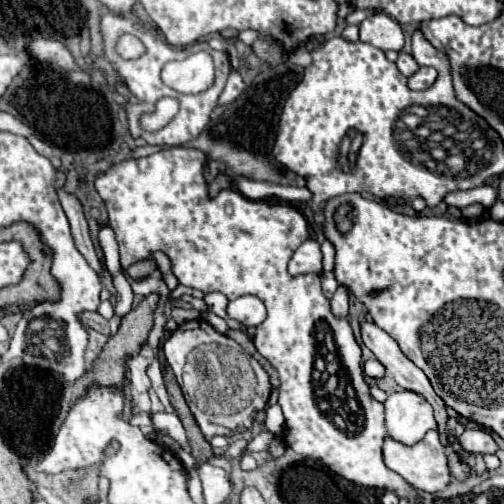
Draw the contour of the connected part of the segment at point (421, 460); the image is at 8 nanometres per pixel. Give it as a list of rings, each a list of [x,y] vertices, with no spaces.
[[[429,430],[425,434],[425,438],[413,446],[407,446],[407,444],[397,442],[391,436],[387,436],[385,444],[383,444],[383,460],[385,460],[387,468],[391,468],[399,476],[403,476],[411,486],[415,486],[419,490],[437,492],[437,490],[443,490],[451,480],[451,474],[447,470],[447,458],[443,454],[443,444],[439,442],[439,434],[435,430]]]

